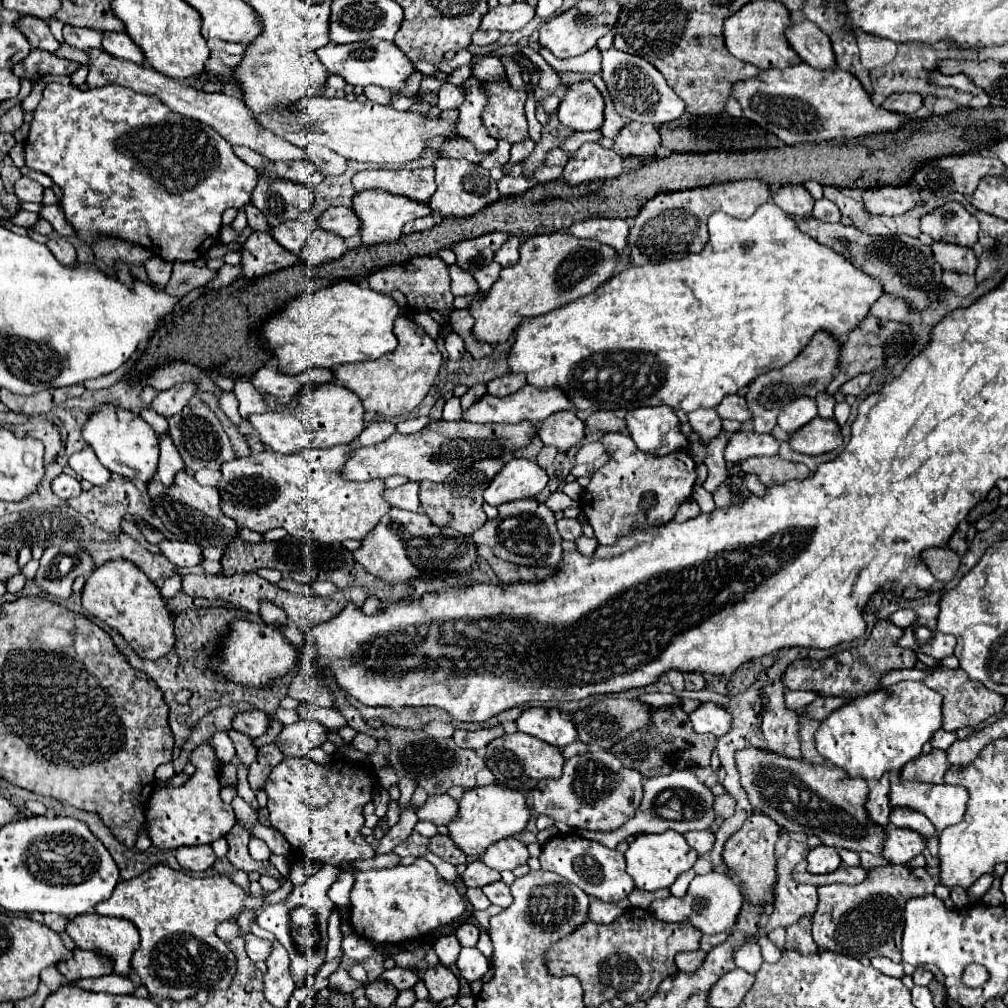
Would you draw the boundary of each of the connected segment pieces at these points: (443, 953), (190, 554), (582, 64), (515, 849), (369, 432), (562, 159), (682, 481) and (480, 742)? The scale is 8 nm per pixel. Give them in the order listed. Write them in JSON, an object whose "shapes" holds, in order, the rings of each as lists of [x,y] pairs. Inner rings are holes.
{"shapes":[[[[451,934],[451,936],[441,936],[435,946],[433,946],[435,954],[439,956],[441,964],[443,966],[453,966],[457,956],[459,956],[459,950],[461,950],[461,944],[457,942],[457,938]]],[[[163,540],[159,542],[159,550],[175,566],[197,566],[203,560],[201,548],[183,540]]],[[[597,48],[587,50],[583,56],[559,60],[549,50],[539,50],[539,54],[547,60],[547,64],[557,72],[579,72],[579,74],[599,74],[601,66],[601,52]]],[[[503,838],[487,848],[483,854],[483,862],[493,870],[513,870],[515,866],[521,866],[529,860],[529,850],[523,842],[515,838]]],[[[371,422],[359,436],[359,446],[379,444],[385,438],[389,438],[393,432],[395,432],[395,424],[391,424],[391,422]]],[[[553,148],[545,156],[547,166],[565,166],[565,162],[571,160],[571,154],[565,154],[561,148]]],[[[605,434],[601,442],[611,460],[591,476],[583,496],[583,512],[599,544],[615,544],[621,536],[633,534],[641,524],[663,526],[671,522],[677,508],[691,498],[695,484],[693,458],[685,450],[663,458],[643,454],[627,434]]],[[[497,724],[493,728],[481,728],[481,730],[455,730],[453,740],[459,748],[477,750],[477,748],[487,746],[493,738],[497,738],[501,734],[503,734],[503,726]]]]}

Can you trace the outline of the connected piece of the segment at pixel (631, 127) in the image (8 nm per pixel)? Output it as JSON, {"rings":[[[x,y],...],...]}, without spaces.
{"rings":[[[629,122],[617,134],[611,150],[615,150],[623,160],[635,158],[637,162],[651,162],[657,158],[659,146],[661,146],[661,138],[657,126]]]}

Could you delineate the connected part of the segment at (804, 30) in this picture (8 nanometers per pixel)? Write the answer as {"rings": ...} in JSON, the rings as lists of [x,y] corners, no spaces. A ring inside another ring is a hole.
{"rings":[[[809,20],[791,22],[785,30],[785,36],[803,62],[819,70],[835,68],[835,56],[831,54],[831,42],[827,34],[823,34],[813,22]]]}

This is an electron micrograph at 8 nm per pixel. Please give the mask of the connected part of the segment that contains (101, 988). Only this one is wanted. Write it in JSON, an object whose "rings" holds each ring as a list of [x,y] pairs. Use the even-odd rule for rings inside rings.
{"rings":[[[119,974],[85,978],[85,980],[77,980],[73,984],[77,988],[89,990],[89,992],[109,992],[109,994],[131,994],[133,992],[133,982],[125,976],[119,976]]]}

